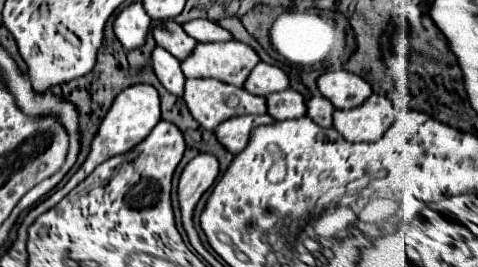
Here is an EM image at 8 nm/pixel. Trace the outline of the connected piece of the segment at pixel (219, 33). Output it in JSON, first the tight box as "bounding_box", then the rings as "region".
{"bounding_box":[183,19,231,43],"region":[[[195,19],[183,25],[185,33],[189,37],[193,37],[195,41],[205,41],[205,43],[213,43],[213,41],[231,41],[231,33],[225,31],[223,27],[219,27],[215,21],[209,19]]]}

